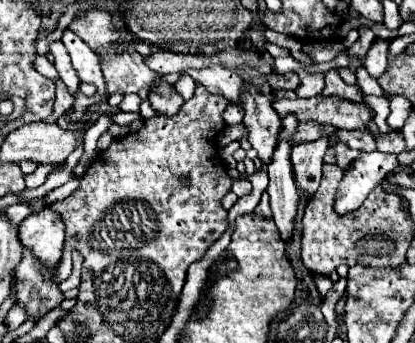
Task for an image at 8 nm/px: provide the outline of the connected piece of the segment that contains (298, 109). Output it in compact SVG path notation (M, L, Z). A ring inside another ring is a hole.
M312 97L312 99L274 99L274 109L280 117L286 117L288 113L294 113L300 121L318 121L318 123L330 123L338 129L358 129L368 133L368 123L372 121L372 109L366 103L352 103L352 101L340 101L338 97Z

